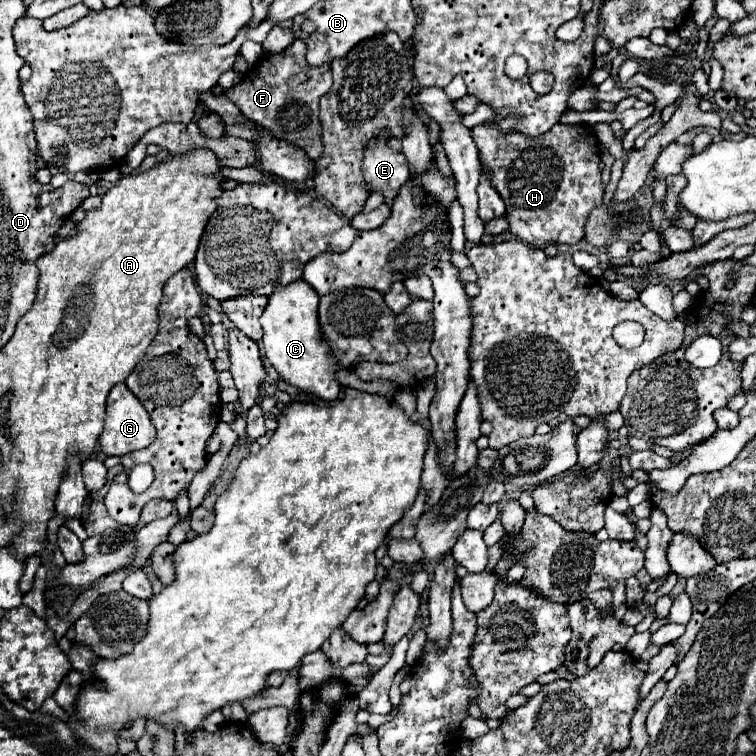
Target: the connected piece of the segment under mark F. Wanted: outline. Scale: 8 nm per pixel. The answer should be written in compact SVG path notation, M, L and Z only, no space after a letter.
M294 40L284 52L276 56L262 56L256 66L242 78L240 84L226 90L240 112L254 120L260 128L268 130L274 138L286 140L302 148L312 160L322 156L322 124L318 118L318 102L332 88L330 64L310 66L306 62L306 44Z

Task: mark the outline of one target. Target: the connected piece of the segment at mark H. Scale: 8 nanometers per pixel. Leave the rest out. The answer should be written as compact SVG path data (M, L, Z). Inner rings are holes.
M478 124L470 132L472 132L472 138L474 138L474 142L476 142L478 150L480 150L482 164L492 172L492 184L494 184L494 188L498 190L498 194L502 196L502 200L506 202L506 218L508 218L508 226L510 226L512 236L516 236L522 242L532 244L536 248L542 248L546 244L568 244L568 246L574 246L574 244L578 244L584 238L584 222L588 218L588 212L594 206L600 206L602 198L604 198L604 186L602 186L602 180L600 180L600 156L598 156L600 154L600 144L598 144L596 136L592 134L592 130L588 126L584 126L584 124L556 124L552 130L548 130L542 136L526 136L522 132L502 134L496 126L490 126L490 124Z

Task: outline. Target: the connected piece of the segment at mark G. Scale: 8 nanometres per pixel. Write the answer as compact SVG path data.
M116 384L108 394L108 406L106 406L106 420L104 430L100 434L100 450L106 456L124 456L128 452L146 448L156 438L156 430L150 422L150 416L142 402L128 390L126 384Z

